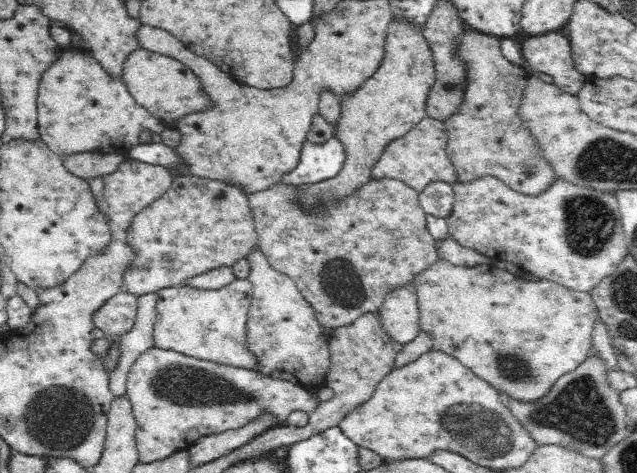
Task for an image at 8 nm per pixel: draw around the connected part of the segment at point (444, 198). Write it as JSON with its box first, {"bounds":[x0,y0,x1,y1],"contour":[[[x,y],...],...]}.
{"bounds":[418,180,454,217],"contour":[[[433,180],[418,194],[418,202],[425,214],[442,217],[451,212],[454,192],[450,182]]]}

